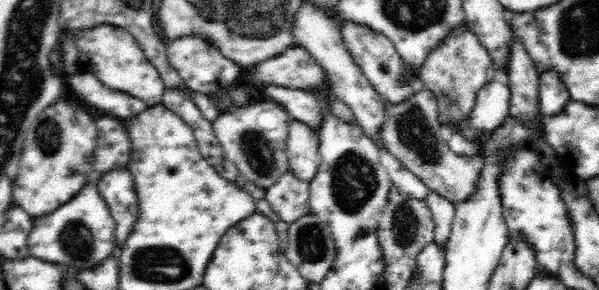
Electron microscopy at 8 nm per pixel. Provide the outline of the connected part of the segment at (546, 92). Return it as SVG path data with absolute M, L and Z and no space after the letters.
M546 72L538 76L540 81L540 115L542 118L559 113L571 99L564 83L555 72Z

